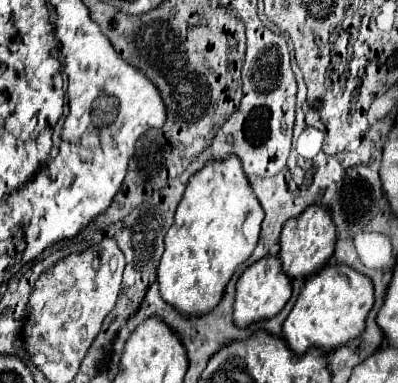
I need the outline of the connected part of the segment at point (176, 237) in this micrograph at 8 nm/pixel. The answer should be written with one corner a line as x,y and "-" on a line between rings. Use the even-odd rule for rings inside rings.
238,157
208,161
186,185
176,219
166,233
166,249
158,265
160,295
184,315
206,315
224,295
224,289
258,243
264,211
242,171

